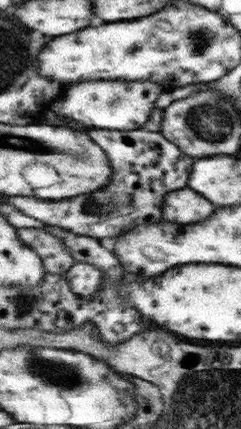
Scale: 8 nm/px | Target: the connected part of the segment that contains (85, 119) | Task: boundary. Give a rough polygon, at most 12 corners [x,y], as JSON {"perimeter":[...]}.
{"perimeter":[[152,81],[72,86],[53,110],[90,128],[138,130],[160,94]]}

